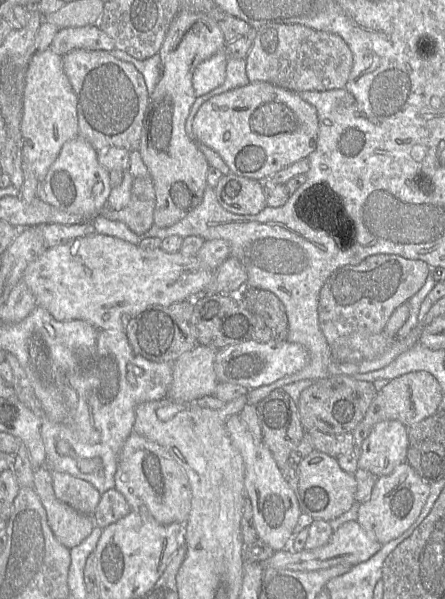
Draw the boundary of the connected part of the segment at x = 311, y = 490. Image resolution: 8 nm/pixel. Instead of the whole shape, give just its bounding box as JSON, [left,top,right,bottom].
[297,449,357,522]

